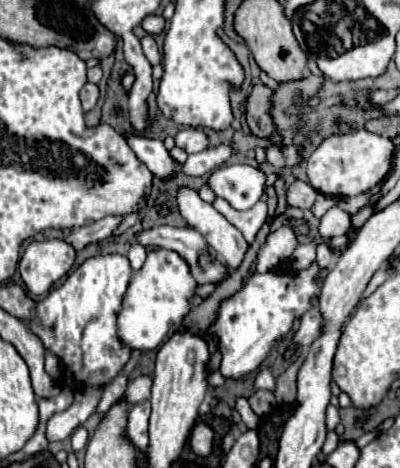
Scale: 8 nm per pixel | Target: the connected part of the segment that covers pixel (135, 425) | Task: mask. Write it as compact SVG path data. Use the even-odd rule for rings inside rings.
M149 401L133 405L129 411L127 435L129 435L129 439L137 451L143 451L149 443L149 415L151 415L151 403Z

